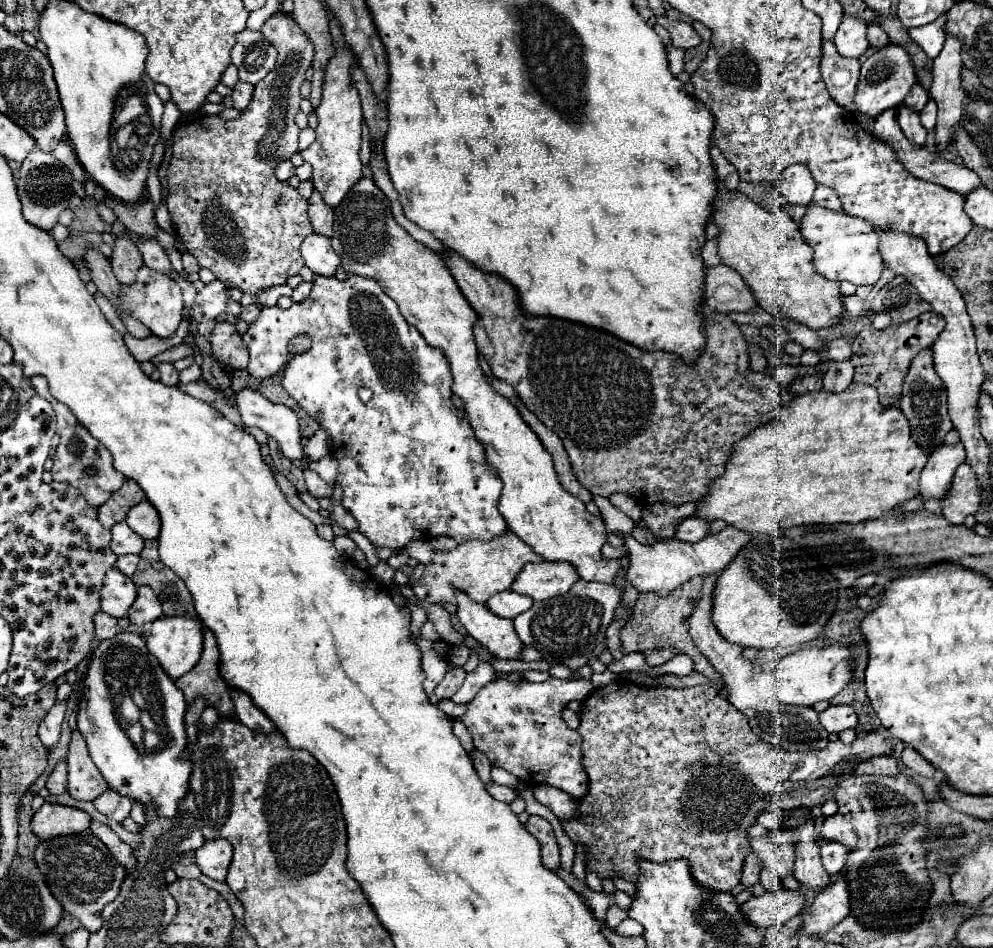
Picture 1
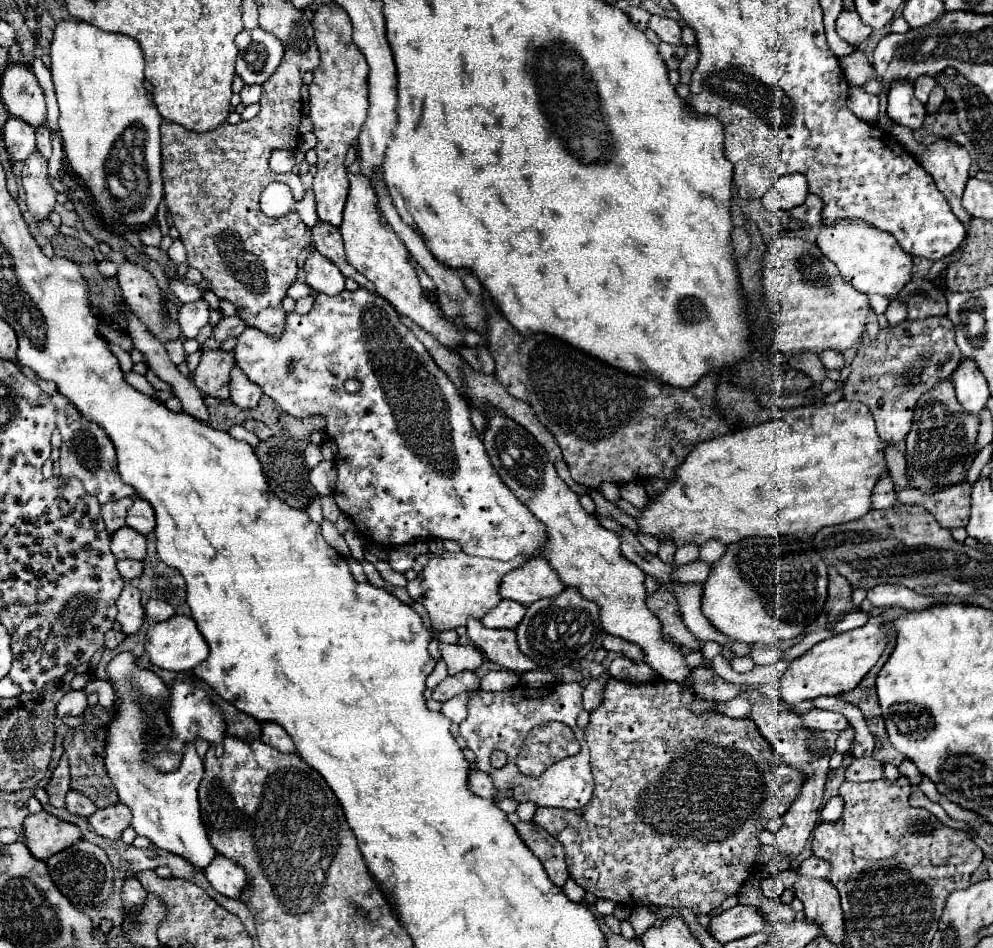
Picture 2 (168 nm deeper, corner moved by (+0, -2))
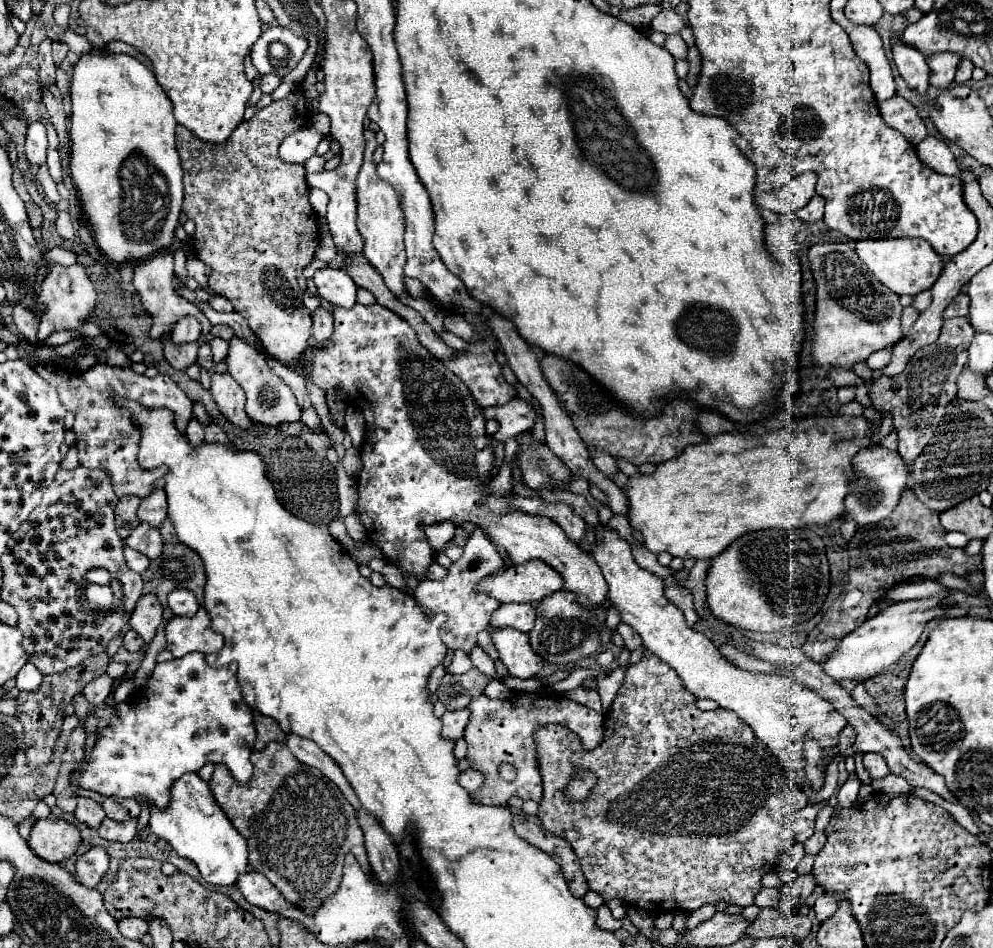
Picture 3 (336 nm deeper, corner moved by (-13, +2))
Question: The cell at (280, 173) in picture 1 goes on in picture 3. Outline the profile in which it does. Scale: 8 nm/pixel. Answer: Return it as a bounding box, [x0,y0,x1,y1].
[279,127,323,163]

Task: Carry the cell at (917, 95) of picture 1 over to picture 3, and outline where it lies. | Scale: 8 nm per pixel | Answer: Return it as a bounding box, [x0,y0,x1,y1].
[927,51,961,89]

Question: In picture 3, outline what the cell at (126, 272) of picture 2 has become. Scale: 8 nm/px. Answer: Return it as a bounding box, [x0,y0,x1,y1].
[163,335,199,371]

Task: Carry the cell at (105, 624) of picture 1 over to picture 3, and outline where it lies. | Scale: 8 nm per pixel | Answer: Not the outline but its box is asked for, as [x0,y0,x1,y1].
[123,631,145,653]

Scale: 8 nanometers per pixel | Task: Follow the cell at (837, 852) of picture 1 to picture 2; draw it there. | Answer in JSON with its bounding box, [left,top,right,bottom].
[798,855,832,877]

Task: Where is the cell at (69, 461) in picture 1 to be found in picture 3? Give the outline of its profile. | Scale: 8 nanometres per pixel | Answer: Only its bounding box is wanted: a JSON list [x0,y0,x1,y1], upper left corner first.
[35,363,193,497]

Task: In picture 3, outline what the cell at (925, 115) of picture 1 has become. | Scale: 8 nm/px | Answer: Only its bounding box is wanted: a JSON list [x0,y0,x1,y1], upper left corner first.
[955,59,973,83]

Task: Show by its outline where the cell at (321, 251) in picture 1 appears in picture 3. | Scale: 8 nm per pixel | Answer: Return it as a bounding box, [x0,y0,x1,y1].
[313,269,357,309]

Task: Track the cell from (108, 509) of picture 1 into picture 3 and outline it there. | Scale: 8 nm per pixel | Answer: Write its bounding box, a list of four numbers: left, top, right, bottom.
[115,497,141,539]

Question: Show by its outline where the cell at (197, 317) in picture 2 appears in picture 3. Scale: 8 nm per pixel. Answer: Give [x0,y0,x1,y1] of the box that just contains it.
[171,317,201,345]

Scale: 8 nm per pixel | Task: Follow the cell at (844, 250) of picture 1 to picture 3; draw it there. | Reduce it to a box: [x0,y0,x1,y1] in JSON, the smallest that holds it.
[855,239,941,295]

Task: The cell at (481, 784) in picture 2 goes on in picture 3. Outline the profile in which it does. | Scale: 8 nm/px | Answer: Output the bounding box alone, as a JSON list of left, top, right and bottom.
[459,769,483,791]

